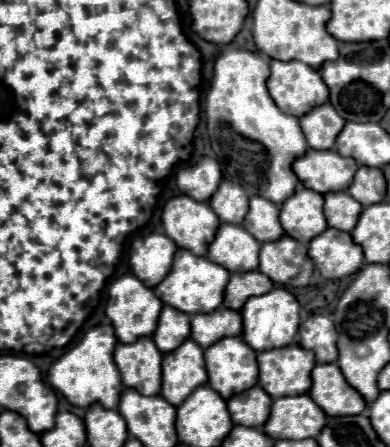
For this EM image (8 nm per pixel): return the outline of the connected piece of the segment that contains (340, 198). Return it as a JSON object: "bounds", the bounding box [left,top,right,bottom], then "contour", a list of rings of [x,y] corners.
{"bounds":[324,191,362,231],"contour":[[[348,191],[328,193],[324,195],[324,215],[328,221],[328,227],[340,229],[340,231],[352,231],[356,227],[356,219],[360,217],[362,205],[348,195]]]}

